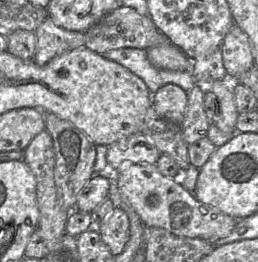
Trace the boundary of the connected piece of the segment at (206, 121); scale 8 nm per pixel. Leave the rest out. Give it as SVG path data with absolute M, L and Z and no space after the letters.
M197 83L188 91L187 106L181 124L184 140L192 144L207 136L211 120L204 110L204 90Z

